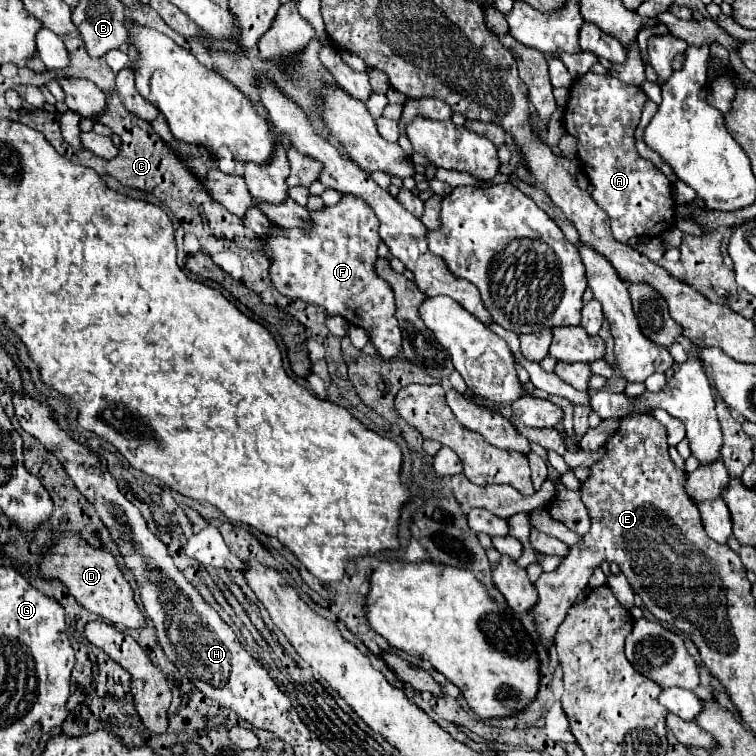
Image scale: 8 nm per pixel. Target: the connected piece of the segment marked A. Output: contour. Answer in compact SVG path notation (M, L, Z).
M588 71L572 83L566 103L564 127L578 139L578 159L594 185L592 199L608 213L612 235L622 243L634 237L660 237L674 223L670 181L650 161L644 161L634 147L634 129L640 123L646 99L636 85Z

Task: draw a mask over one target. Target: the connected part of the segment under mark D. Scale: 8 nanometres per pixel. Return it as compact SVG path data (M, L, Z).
M60 533L56 545L46 555L40 569L46 577L60 579L84 609L104 617L108 623L116 625L118 629L144 627L146 619L140 613L140 609L136 607L132 589L130 589L128 581L122 577L122 573L118 571L114 557L106 551L92 549L84 539L80 539L80 535Z

